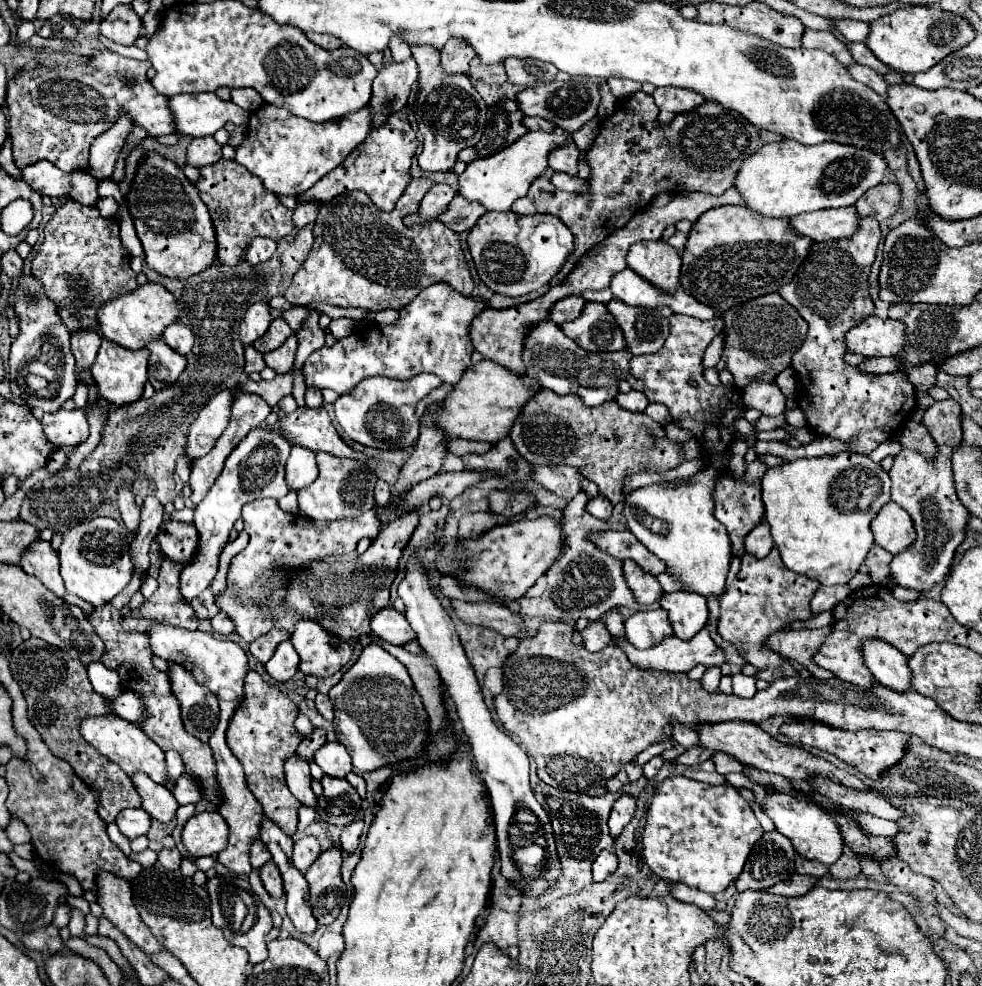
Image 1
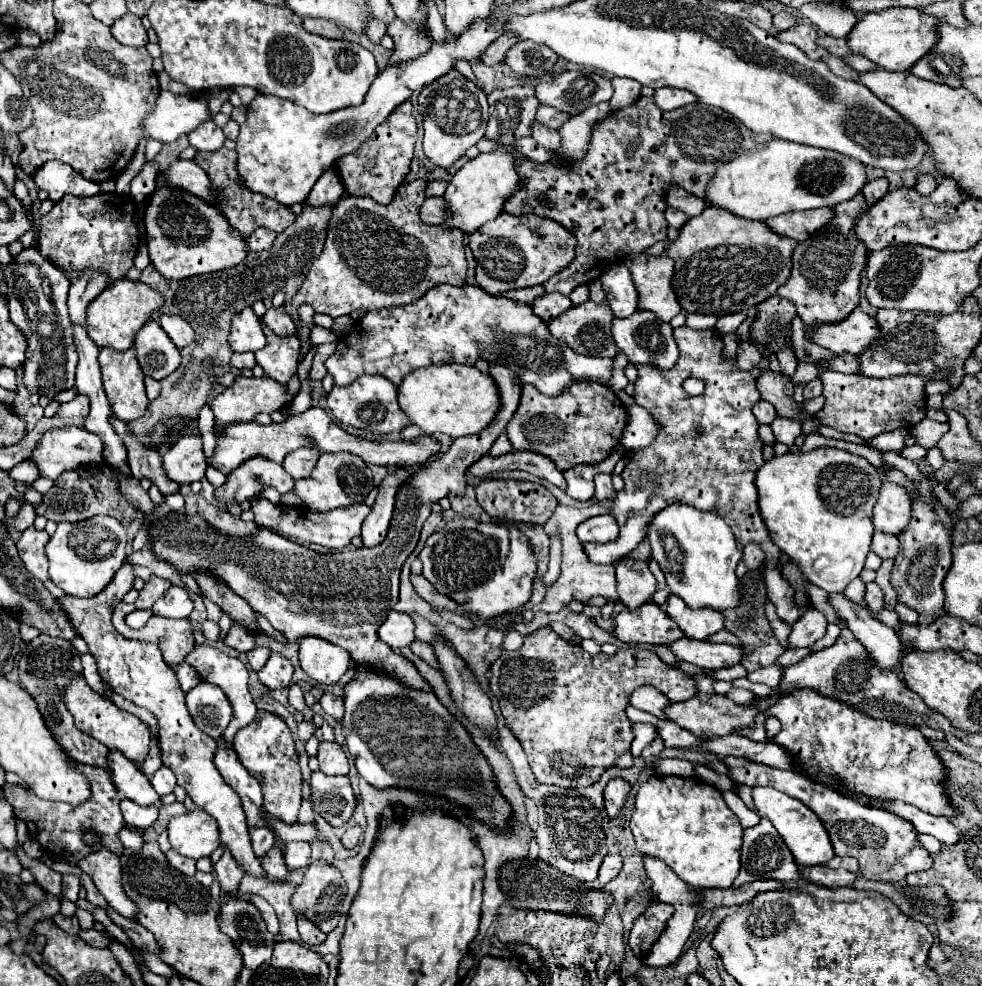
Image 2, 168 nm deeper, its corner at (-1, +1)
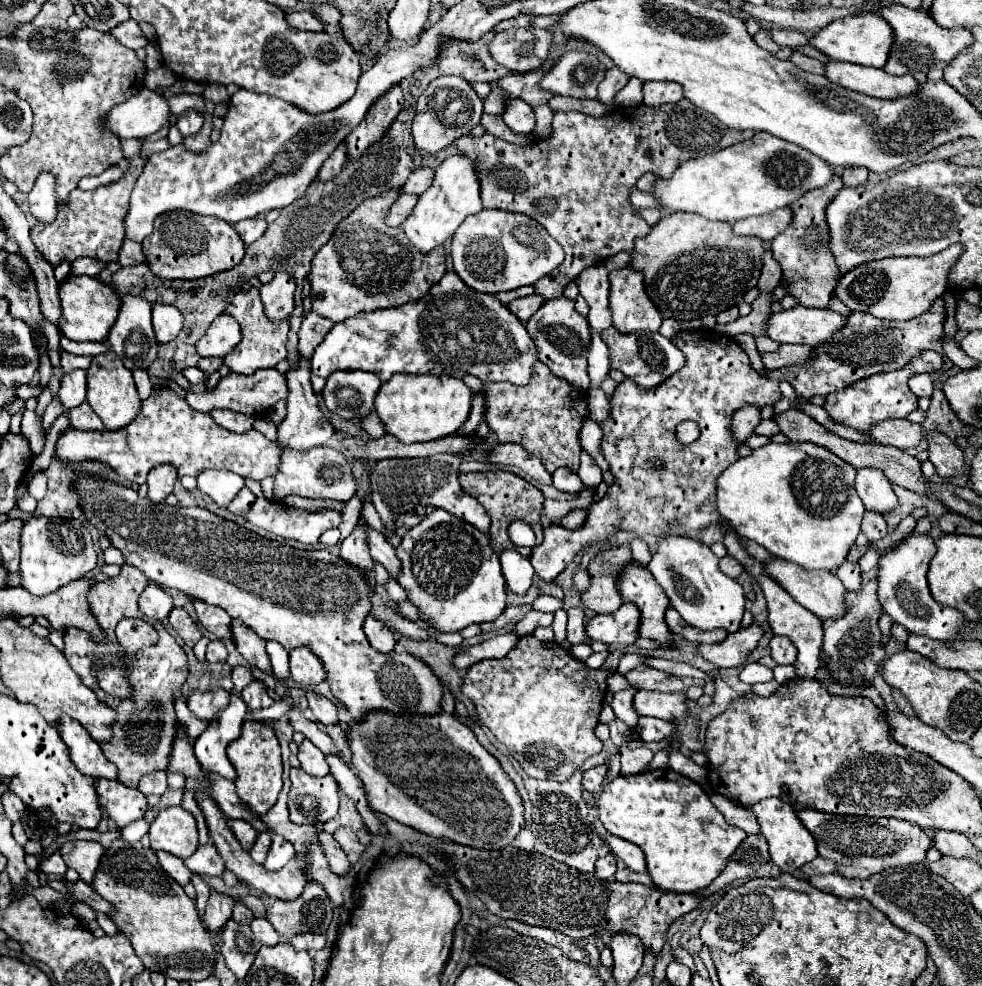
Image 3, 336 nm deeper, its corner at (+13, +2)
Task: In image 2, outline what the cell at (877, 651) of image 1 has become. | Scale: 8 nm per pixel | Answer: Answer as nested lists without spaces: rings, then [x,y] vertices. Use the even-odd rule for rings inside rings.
[[[844,594],[830,596],[830,604],[838,612],[838,616],[846,620],[848,630],[866,648],[870,660],[882,670],[896,670],[902,658],[902,644],[896,632],[886,624],[874,620],[866,610],[852,606],[852,602],[844,598]]]

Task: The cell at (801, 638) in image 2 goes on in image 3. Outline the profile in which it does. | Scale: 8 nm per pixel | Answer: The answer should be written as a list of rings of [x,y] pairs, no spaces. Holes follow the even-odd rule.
[[[772,637],[770,639],[770,655],[778,665],[792,665],[796,661],[796,647],[786,639],[786,637]]]

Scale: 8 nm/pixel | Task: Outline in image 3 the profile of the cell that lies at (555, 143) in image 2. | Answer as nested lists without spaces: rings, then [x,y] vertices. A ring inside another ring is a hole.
[[[506,93],[506,109],[502,113],[502,119],[514,133],[530,133],[534,129],[534,113],[528,103],[522,99]]]

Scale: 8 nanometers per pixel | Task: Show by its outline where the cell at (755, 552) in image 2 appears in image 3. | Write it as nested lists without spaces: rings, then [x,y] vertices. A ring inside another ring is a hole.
[[[730,555],[722,557],[722,559],[720,559],[720,563],[718,563],[718,567],[720,567],[720,571],[722,571],[722,573],[726,573],[728,577],[734,577],[734,579],[744,571],[744,567],[742,567],[734,557],[730,557]]]

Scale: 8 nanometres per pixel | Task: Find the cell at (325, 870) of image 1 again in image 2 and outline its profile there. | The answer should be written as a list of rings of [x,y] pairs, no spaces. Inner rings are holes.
[[[316,860],[306,868],[304,880],[292,896],[292,908],[294,908],[294,912],[304,912],[324,934],[328,934],[336,928],[336,924],[340,920],[344,896],[346,896],[346,882],[344,882],[340,870],[324,860]]]

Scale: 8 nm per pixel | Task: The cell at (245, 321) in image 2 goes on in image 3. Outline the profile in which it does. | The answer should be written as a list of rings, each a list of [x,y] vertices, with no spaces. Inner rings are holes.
[[[222,313],[214,319],[206,331],[206,335],[196,343],[196,353],[200,357],[224,357],[240,343],[240,327],[230,315]]]

